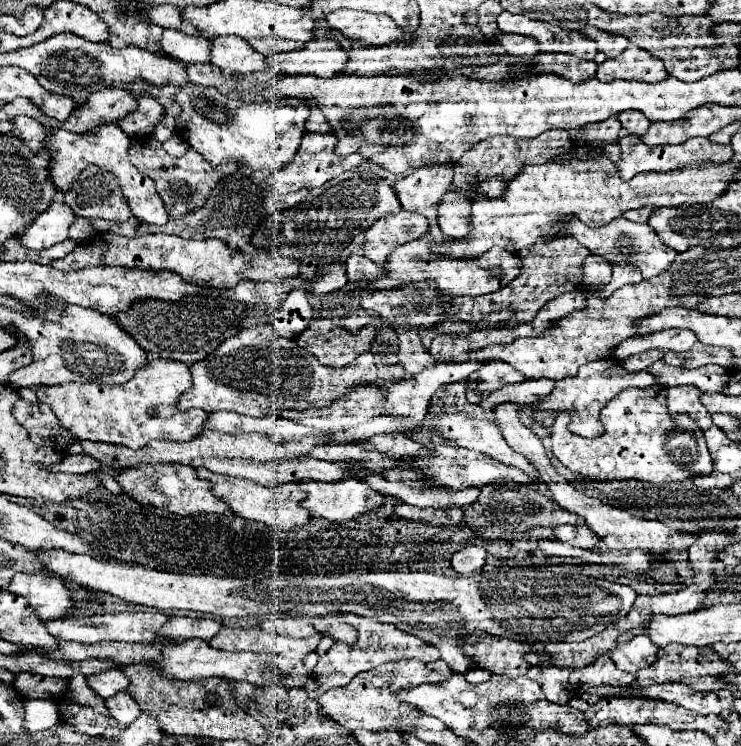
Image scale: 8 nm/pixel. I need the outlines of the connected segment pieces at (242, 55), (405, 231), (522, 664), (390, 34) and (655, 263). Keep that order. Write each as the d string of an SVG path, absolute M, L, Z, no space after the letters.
M238 36L216 38L212 44L210 62L226 72L238 72L238 74L270 68L270 64L266 62L266 56L256 52L246 40Z
M400 210L398 214L388 214L376 220L366 230L364 256L382 266L396 246L420 238L426 230L428 220L422 214L406 210Z
M484 638L470 646L468 656L476 660L480 668L490 670L492 674L506 674L518 678L528 668L522 654L530 650L526 644L506 640L506 638Z
M334 10L326 16L330 28L338 28L350 40L362 40L364 44L388 44L392 40L410 40L416 34L402 32L386 14L358 12L358 10Z
M616 218L614 222L600 226L600 228L588 228L584 222L570 222L570 226L566 226L566 230L562 234L574 238L582 246L586 246L592 254L606 258L610 264L620 264L620 266L634 264L634 266L638 266L646 280L652 278L654 274L668 270L676 258L676 252L670 246L666 246L648 224L636 224L636 222L630 222L626 218Z

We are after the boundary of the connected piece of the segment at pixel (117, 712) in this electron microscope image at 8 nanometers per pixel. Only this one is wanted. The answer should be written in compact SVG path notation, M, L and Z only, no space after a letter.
M122 690L122 694L116 694L114 698L108 698L106 708L110 710L110 716L116 718L124 726L132 724L140 716L138 704L134 702L134 698L126 690Z

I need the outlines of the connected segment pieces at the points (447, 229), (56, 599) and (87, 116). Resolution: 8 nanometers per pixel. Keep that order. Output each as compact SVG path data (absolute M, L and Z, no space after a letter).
M450 188L438 206L438 224L446 238L462 238L470 226L470 204L476 196L466 196Z
M14 574L8 590L12 594L28 596L28 604L42 620L60 618L72 608L68 588L58 578L44 574Z
M110 86L106 90L94 92L88 98L86 106L74 108L68 120L62 122L62 126L72 132L86 132L104 122L116 122L118 118L126 116L134 108L136 108L136 100L130 92Z

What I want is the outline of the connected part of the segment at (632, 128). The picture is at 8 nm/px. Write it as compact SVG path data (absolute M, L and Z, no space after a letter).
M638 110L622 112L622 114L618 114L618 120L620 120L622 126L624 126L630 134L634 134L634 136L642 136L642 134L646 134L646 130L650 128L650 120L648 120L642 112L638 112Z

